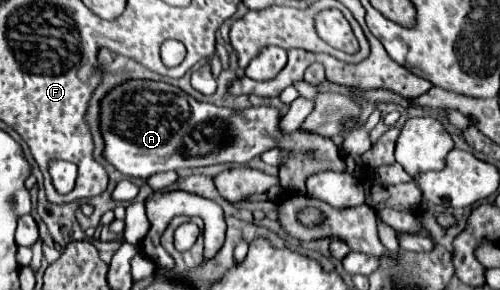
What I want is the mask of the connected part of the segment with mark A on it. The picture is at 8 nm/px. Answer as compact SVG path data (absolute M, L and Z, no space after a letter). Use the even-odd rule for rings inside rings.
M125 80L105 94L101 100L101 136L105 142L103 158L125 176L149 178L157 172L197 168L211 164L247 164L251 158L261 156L269 148L283 146L285 134L279 128L281 110L273 106L249 106L245 110L233 110L199 102L185 94L181 88L153 82L153 80Z

